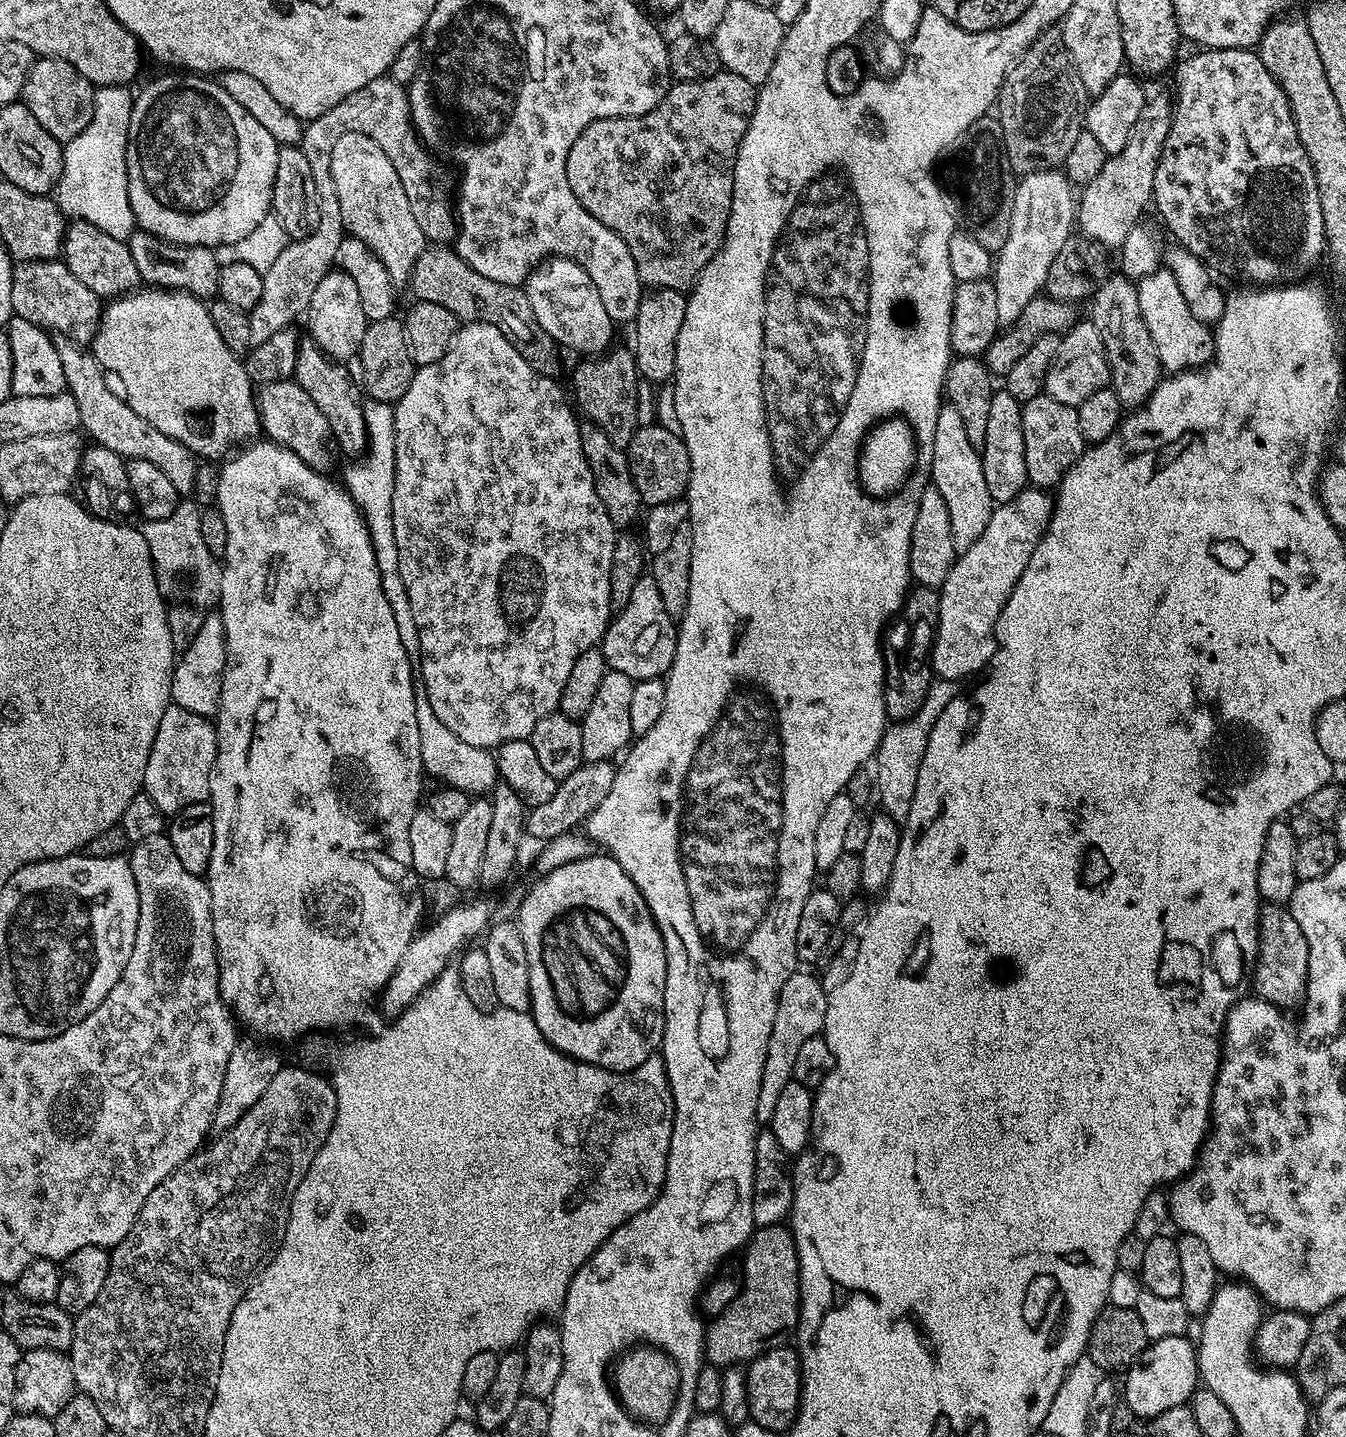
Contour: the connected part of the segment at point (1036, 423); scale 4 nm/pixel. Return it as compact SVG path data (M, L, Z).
M1041 394L1030 398L1021 407L1022 442L1026 442L1026 474L1028 484L1041 490L1052 490L1084 452L1086 443L1079 429L1079 414L1075 407L1063 405Z

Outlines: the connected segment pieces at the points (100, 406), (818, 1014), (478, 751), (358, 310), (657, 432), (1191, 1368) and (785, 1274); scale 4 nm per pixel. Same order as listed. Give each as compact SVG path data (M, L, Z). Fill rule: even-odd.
M56 336L55 342L58 358L62 358L62 374L66 374L64 387L78 404L83 431L88 436L90 434L95 443L113 450L126 460L144 460L158 466L158 470L173 483L181 497L189 497L194 491L197 476L198 460L195 453L185 444L163 434L162 430L158 430L141 415L133 412L128 404L118 398L110 388L105 368L97 362L91 351L75 344L73 340L67 340L64 336Z
M797 970L786 978L782 990L778 994L778 1010L774 1014L774 1026L770 1034L770 1042L766 1046L766 1066L762 1066L762 1086L758 1086L758 1110L756 1119L760 1122L771 1121L774 1105L782 1089L791 1082L794 1074L794 1061L809 1038L821 1035L826 1022L826 1006L828 993L819 975L811 976L811 971Z
M423 686L416 689L416 713L418 746L422 750L425 773L449 788L457 788L469 794L491 793L498 783L495 755L489 749L462 742L462 738L458 738L458 734L454 734L454 730L450 730L450 726L446 726L446 722L442 722L438 714L434 714L434 706L430 706L430 698Z
M337 268L328 272L308 304L307 320L309 337L325 354L337 362L346 362L350 357L353 359L359 353L368 321L358 287L352 277Z
M660 422L637 427L627 449L628 469L638 486L638 494L645 505L674 502L687 493L690 482L690 454L679 431L663 428Z
M1187 1335L1175 1336L1174 1338L1162 1338L1161 1340L1153 1340L1145 1348L1134 1363L1128 1365L1123 1373L1124 1384L1122 1380L1122 1400L1130 1406L1137 1418L1151 1418L1158 1414L1163 1414L1165 1410L1171 1410L1174 1406L1182 1406L1191 1401L1195 1394L1198 1381L1200 1380L1200 1371L1196 1365L1196 1346L1195 1343Z
M783 1223L756 1228L743 1249L743 1256L744 1285L740 1288L741 1296L736 1296L729 1302L728 1309L713 1324L707 1325L704 1334L704 1355L707 1363L712 1366L743 1365L772 1348L787 1345L790 1337L795 1333L796 1323L800 1320L798 1250L792 1237L791 1227Z

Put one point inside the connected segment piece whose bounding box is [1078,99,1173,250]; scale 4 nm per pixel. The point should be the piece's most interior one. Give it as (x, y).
(1107, 210)

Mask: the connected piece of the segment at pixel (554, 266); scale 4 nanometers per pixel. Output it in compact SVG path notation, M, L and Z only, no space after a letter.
M559 258L545 260L528 275L526 291L536 324L550 334L557 345L584 352L580 354L600 354L613 343L614 322L610 314L606 314L606 306L602 306L602 294L598 294L598 286L594 286L590 274L586 274L586 270L574 261Z

